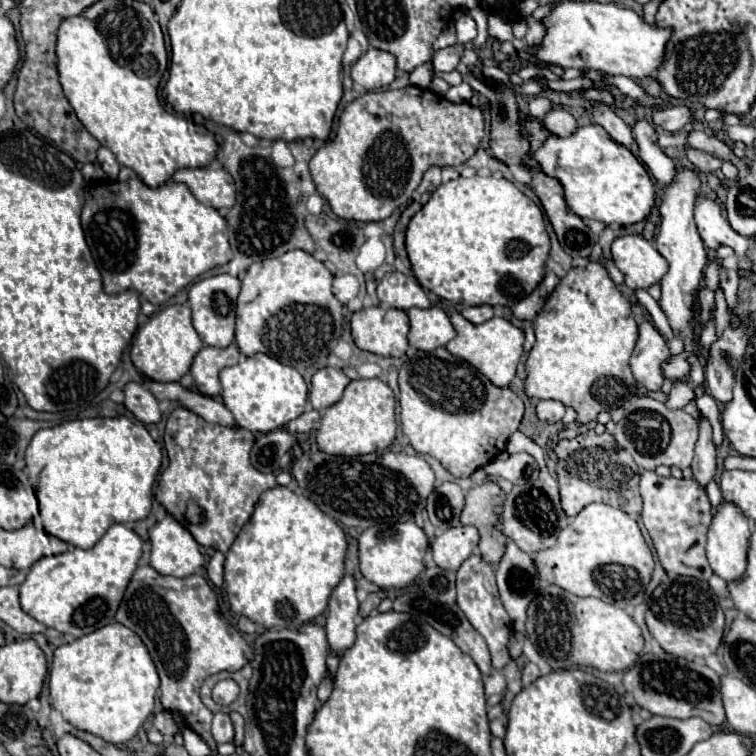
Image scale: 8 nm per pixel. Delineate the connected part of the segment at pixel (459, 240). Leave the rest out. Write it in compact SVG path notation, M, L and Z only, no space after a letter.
M496 176L458 178L440 184L426 206L410 220L406 230L406 250L412 272L424 290L456 306L508 306L512 308L542 282L546 258L550 254L550 236L546 232L542 210L520 192L510 180Z

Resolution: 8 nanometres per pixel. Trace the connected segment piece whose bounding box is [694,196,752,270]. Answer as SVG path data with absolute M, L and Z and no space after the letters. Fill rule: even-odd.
M700 196L694 210L694 218L706 248L718 250L720 246L730 246L738 258L738 270L752 270L752 260L746 256L750 240L732 230L732 226L722 216L722 210L714 200Z

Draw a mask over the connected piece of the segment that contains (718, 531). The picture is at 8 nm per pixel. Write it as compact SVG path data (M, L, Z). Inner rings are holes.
M722 502L718 506L716 516L712 518L710 524L710 532L708 532L708 544L706 544L706 554L708 554L708 562L710 568L716 576L724 578L726 582L734 582L740 580L746 572L746 556L748 556L748 546L750 546L750 522L746 516L742 516L742 512L738 512L738 508L734 508L734 504L730 502Z

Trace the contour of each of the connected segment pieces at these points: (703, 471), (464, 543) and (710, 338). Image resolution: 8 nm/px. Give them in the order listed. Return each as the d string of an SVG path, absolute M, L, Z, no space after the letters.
M706 418L700 420L700 438L696 444L692 470L694 470L694 480L700 484L700 488L706 488L716 474L716 450L712 442L712 428Z
M458 526L446 530L432 544L434 562L444 570L458 570L462 562L478 546L478 530L474 526Z
M714 322L706 324L698 338L698 344L704 350L710 350L710 346L716 342L716 330L714 330Z

